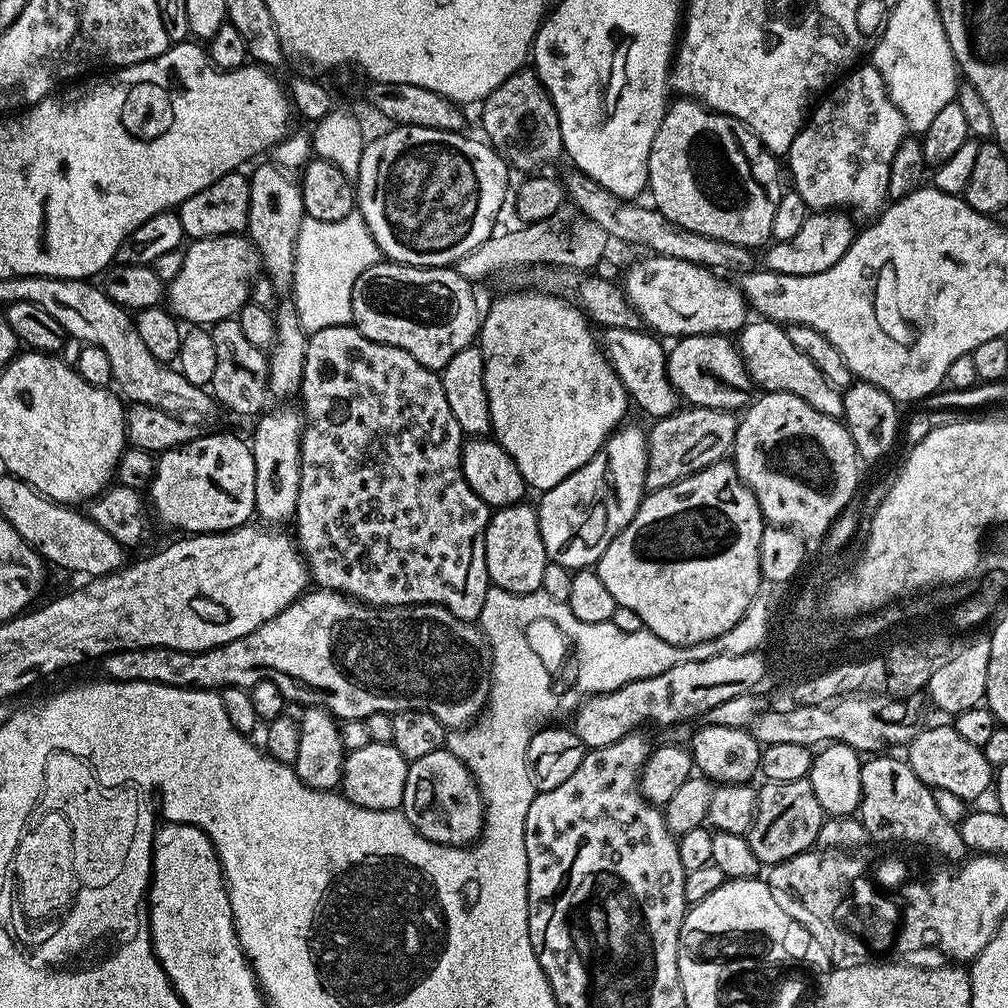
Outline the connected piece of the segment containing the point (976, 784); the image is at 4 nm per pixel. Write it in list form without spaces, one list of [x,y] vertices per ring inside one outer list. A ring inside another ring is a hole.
[[[940,724],[937,728],[921,727],[917,736],[912,739],[906,748],[906,759],[909,766],[922,778],[922,782],[929,788],[938,790],[950,790],[950,794],[958,794],[966,802],[973,802],[984,791],[991,789],[994,784],[994,770],[990,762],[986,762],[986,754],[983,748],[974,746],[958,734],[954,726],[948,728]]]

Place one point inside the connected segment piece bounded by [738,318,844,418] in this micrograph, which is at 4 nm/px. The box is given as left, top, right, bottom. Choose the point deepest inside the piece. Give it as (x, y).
(774, 364)

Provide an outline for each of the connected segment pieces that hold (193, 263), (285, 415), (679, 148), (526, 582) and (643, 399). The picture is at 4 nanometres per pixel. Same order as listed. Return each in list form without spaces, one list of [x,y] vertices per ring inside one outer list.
[[[247,235],[193,240],[183,249],[183,254],[182,270],[166,284],[166,304],[173,316],[181,321],[189,320],[187,323],[192,326],[211,326],[233,319],[240,307],[249,303],[252,286],[262,269],[258,250]]]
[[[295,403],[285,404],[288,404],[285,408],[265,411],[255,421],[256,429],[250,435],[250,447],[254,454],[255,515],[261,516],[265,520],[263,523],[268,526],[284,526],[287,520],[289,523],[295,517],[298,506],[300,436],[304,433],[304,418]]]
[[[676,98],[668,105],[668,109],[664,111],[662,118],[662,126],[658,126],[658,134],[654,134],[654,146],[650,146],[650,158],[648,159],[648,187],[647,191],[652,192],[651,203],[661,212],[670,222],[674,222],[678,226],[682,226],[686,230],[694,230],[694,234],[706,234],[706,238],[718,238],[722,242],[734,242],[743,248],[759,249],[758,246],[767,245],[772,240],[772,227],[774,226],[774,210],[778,210],[778,202],[782,185],[780,185],[780,172],[782,176],[782,168],[778,165],[777,157],[773,156],[764,143],[756,137],[740,121],[733,116],[727,116],[721,112],[714,112],[706,105],[698,103],[691,98]]]
[[[521,502],[495,509],[488,517],[484,545],[488,578],[495,587],[514,594],[540,591],[542,574],[550,561],[546,546],[542,546],[536,510],[531,503]]]
[[[606,328],[602,332],[602,347],[610,366],[618,374],[622,386],[627,390],[631,403],[636,404],[651,418],[669,416],[681,407],[681,397],[677,396],[668,377],[668,354],[665,345],[660,345],[651,331],[635,328]]]

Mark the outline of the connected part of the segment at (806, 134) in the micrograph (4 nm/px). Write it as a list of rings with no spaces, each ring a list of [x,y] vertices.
[[[857,66],[813,107],[804,129],[798,138],[794,138],[786,157],[786,172],[792,175],[791,187],[802,194],[802,202],[806,202],[809,210],[851,210],[857,217],[875,217],[889,199],[890,164],[908,131],[908,124],[898,106],[894,106],[888,97],[886,84],[878,70],[871,66]]]

